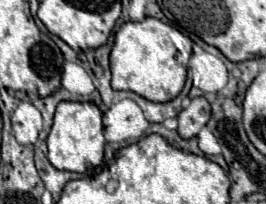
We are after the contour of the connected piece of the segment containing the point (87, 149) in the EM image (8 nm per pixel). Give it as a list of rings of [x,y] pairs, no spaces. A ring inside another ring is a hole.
[[[60,102],[46,144],[48,144],[48,160],[54,168],[70,172],[96,170],[102,164],[106,144],[102,112],[94,102]]]

